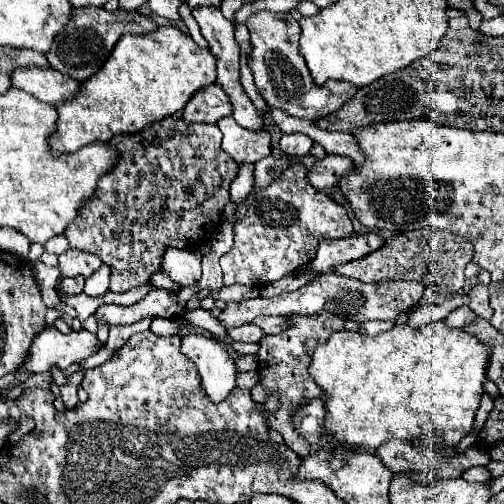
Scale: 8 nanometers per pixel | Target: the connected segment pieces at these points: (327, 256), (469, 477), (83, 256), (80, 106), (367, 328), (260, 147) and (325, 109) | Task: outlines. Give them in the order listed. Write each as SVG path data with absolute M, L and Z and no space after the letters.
M377 233L351 235L343 239L325 239L319 243L319 251L317 257L311 261L311 269L313 273L321 275L325 271L331 271L331 267L337 263L347 263L377 251L383 243L385 241Z
M469 467L461 477L463 477L465 481L479 481L479 483L491 481L491 473L489 473L487 467Z
M70 248L59 257L59 269L63 276L83 275L84 278L87 278L99 267L101 267L101 261L97 259L97 255L89 252Z
M177 25L159 27L145 35L123 35L117 41L117 47L113 49L113 55L105 61L105 67L93 75L93 79L85 81L85 91L73 103L61 103L57 107L59 119L57 119L57 135L53 135L51 147L53 153L75 153L85 145L91 145L95 141L111 141L115 135L121 133L137 133L145 125L161 121L177 111L181 111L187 101L203 87L213 85L217 79L217 59L209 49L201 49L195 45L195 41L189 37L187 31L183 31Z
M367 321L362 324L360 331L366 335L377 335L392 329L394 326L395 323L392 321Z
M223 117L217 121L217 127L223 133L223 149L237 161L237 163L257 163L259 159L271 155L269 143L271 133L261 131L249 131L241 127L233 117Z
M259 11L247 19L247 27L251 33L251 45L253 45L249 67L253 71L255 85L269 107L279 107L285 113L307 119L307 121L319 121L321 117L341 109L357 93L357 87L345 81L329 79L325 85L313 83L313 77L305 65L305 59L299 53L301 27L291 13Z

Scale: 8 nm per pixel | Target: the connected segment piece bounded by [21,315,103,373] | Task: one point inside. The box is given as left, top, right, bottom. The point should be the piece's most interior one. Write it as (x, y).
(51, 348)

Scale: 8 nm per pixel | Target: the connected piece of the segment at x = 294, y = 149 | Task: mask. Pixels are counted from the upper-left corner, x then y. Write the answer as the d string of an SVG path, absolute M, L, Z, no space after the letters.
M283 133L279 147L283 153L293 153L297 157L309 155L309 149L313 147L313 139L305 133Z

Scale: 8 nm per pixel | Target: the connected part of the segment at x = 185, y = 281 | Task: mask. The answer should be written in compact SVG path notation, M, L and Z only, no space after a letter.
M167 247L161 259L161 269L181 287L195 285L201 277L201 253L195 249Z

